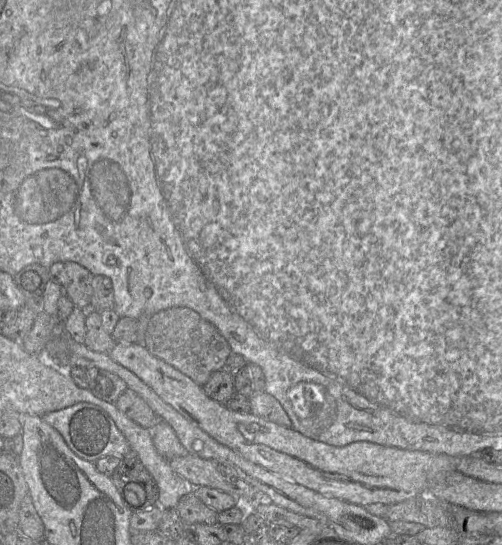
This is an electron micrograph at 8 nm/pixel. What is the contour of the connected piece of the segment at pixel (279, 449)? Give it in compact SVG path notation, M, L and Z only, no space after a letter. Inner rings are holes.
M116 343L109 355L114 361L137 375L166 403L219 443L281 477L327 496L361 506L395 504L419 494L429 494L431 497L435 497L435 488L444 485L447 482L447 476L457 468L457 458L446 454L404 450L368 441L333 446L306 437L292 427L278 425L252 413L233 411L225 404L210 398L203 387L189 376L153 355L144 343Z

